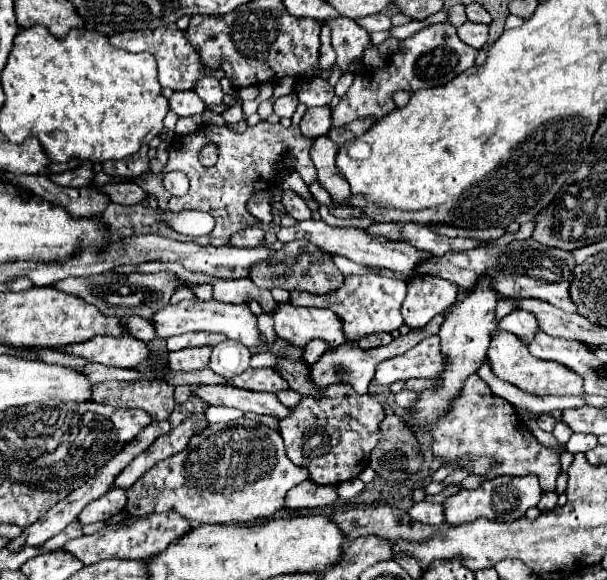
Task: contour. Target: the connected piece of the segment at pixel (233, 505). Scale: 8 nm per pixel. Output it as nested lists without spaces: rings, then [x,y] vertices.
[[[210,424],[180,452],[150,468],[128,488],[128,518],[152,512],[176,510],[194,524],[246,524],[270,518],[284,506],[286,492],[308,480],[308,470],[292,466],[284,452],[282,436],[258,424],[254,428],[236,424]]]

